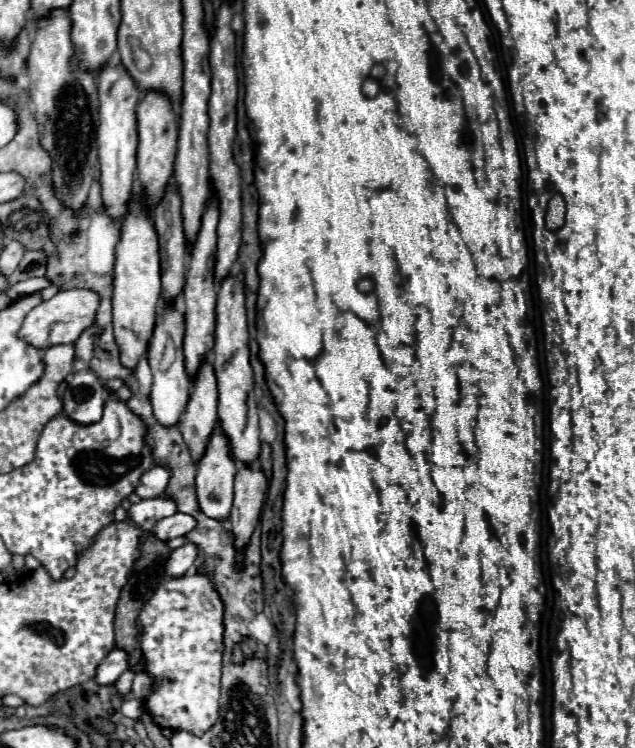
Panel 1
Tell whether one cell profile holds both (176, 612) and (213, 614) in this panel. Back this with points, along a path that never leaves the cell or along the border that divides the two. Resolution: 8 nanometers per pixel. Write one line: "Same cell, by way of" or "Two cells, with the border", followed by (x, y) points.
Same cell, by way of (187, 623)

